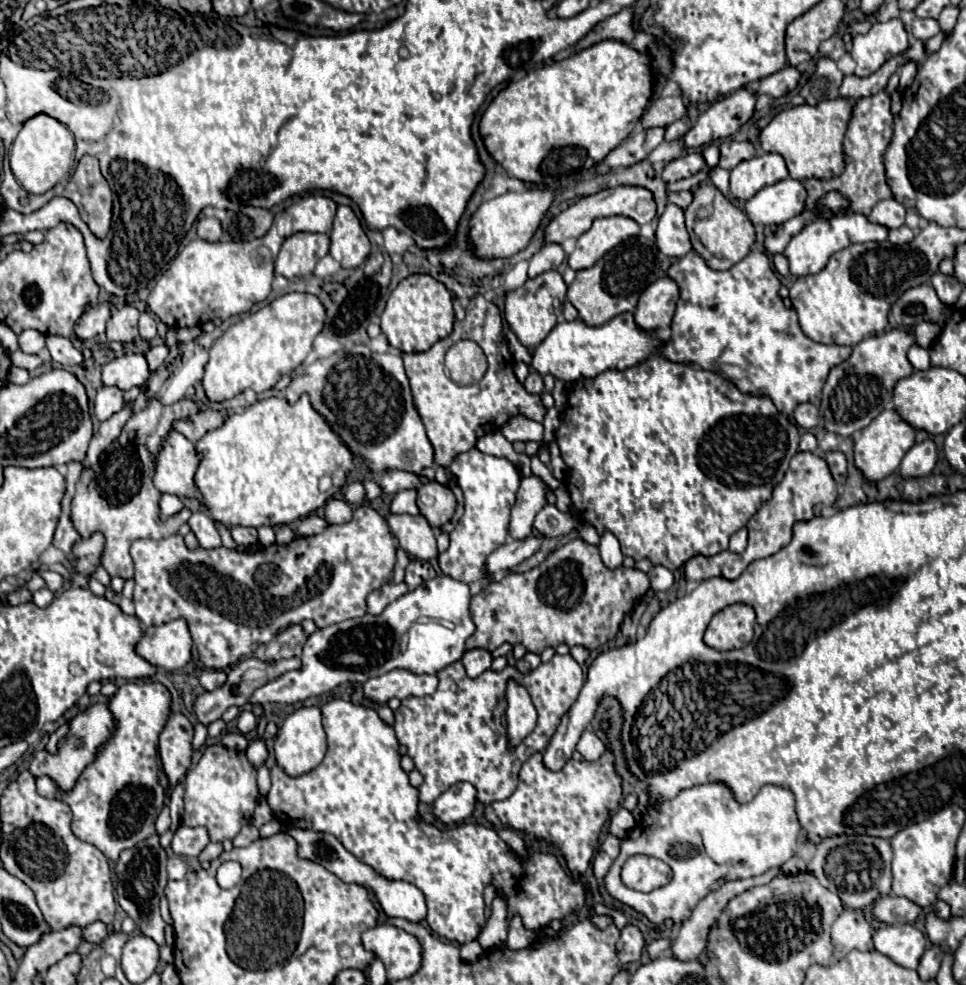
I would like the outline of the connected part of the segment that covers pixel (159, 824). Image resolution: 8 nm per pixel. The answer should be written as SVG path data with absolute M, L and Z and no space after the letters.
M166 801L164 809L160 811L160 815L158 815L158 819L156 819L156 831L162 835L168 827L170 827L170 805L168 805L168 801Z

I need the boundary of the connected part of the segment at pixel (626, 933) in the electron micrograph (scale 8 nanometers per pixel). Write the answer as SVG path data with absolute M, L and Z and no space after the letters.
M628 923L622 929L622 935L620 935L618 943L616 943L616 952L620 963L622 965L628 965L632 961L640 961L642 949L644 949L642 931L636 925Z

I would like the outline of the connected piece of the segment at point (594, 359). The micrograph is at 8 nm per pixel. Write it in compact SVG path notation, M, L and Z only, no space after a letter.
M620 313L608 323L598 327L586 325L582 319L574 319L574 321L560 321L550 331L550 335L536 347L530 367L540 375L552 375L564 383L570 383L586 377L596 377L608 369L624 371L644 361L658 349L660 343L654 341L650 333L636 327L632 313Z

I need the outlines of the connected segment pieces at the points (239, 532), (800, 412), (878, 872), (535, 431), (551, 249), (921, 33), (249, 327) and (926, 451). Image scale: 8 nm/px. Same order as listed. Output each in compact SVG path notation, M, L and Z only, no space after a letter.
M232 527L232 537L238 545L258 543L258 531L254 527Z
M800 403L794 409L794 419L804 429L816 427L818 425L818 409L816 409L816 405L812 405L812 403Z
M852 835L852 837L826 837L818 843L816 853L812 861L808 863L808 871L820 877L822 885L826 885L830 891L836 891L842 899L842 903L850 909L862 909L870 903L874 903L882 895L890 895L890 861L892 861L892 849L888 841L880 837L868 837L868 835Z
M514 415L510 417L510 421L506 421L506 425L502 425L502 435L514 443L514 441L540 441L543 437L544 427L542 423L538 423L524 415Z
M548 243L544 245L538 253L534 253L534 257L530 259L530 269L528 269L528 277L536 277L544 271L550 271L550 269L558 269L560 263L564 261L566 253L562 249L562 245L558 243Z
M914 19L912 21L912 37L914 39L920 39L920 41L926 41L934 35L940 33L940 25L936 19Z
M288 293L230 325L210 347L210 359L202 379L206 397L220 403L240 395L244 389L254 389L256 393L272 389L282 375L288 375L302 365L312 349L314 337L322 331L324 317L326 311L316 295Z
M926 439L922 443L916 443L900 463L900 475L902 477L926 477L932 473L936 465L936 445L932 439Z

